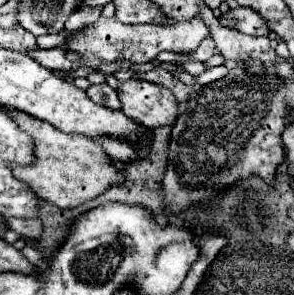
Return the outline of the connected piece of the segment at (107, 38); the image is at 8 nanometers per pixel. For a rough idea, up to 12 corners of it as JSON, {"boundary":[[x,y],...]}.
{"boundary":[[99,17],[65,39],[81,67],[149,63],[191,53],[209,35],[201,19],[125,25]]}

